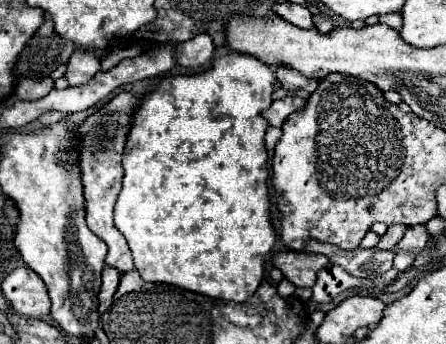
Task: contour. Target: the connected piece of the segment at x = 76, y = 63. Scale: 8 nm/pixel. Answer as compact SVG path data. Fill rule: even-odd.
M77 49L69 63L67 63L67 73L65 73L65 79L69 81L71 87L75 85L83 85L85 81L91 81L93 75L101 69L101 61L95 53L85 53L81 49Z

